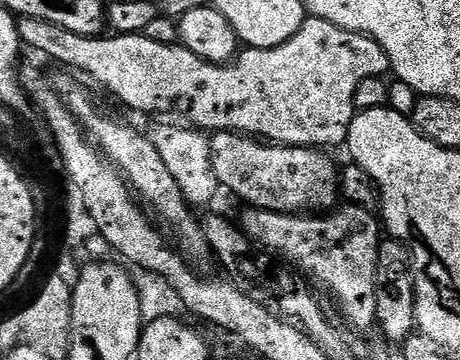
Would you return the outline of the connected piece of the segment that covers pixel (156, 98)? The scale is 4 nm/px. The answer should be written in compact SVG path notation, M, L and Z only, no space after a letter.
M25 17L18 19L18 27L19 39L28 51L36 50L37 53L60 62L63 68L76 66L77 69L84 70L131 110L140 110L143 114L187 114L186 121L196 130L234 130L236 134L245 134L249 138L281 146L342 147L357 113L357 84L361 84L361 80L383 78L389 70L386 52L369 34L354 34L312 17L308 17L303 27L292 38L285 40L285 44L264 50L240 49L229 64L201 60L201 56L189 52L181 44L153 44L153 40L142 34L86 38L57 24L49 24L49 20Z

